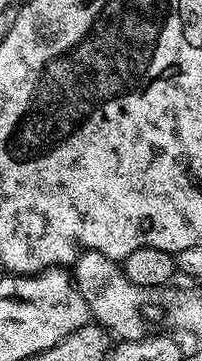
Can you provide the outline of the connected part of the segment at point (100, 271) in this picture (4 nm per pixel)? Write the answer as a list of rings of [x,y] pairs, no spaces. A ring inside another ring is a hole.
[[[84,249],[74,260],[72,273],[76,278],[80,295],[86,297],[91,318],[107,333],[124,341],[138,341],[147,336],[148,329],[145,319],[142,318],[142,308],[149,303],[152,297],[151,290],[136,287],[136,283],[128,280],[122,274],[119,262],[100,255],[98,249]]]

